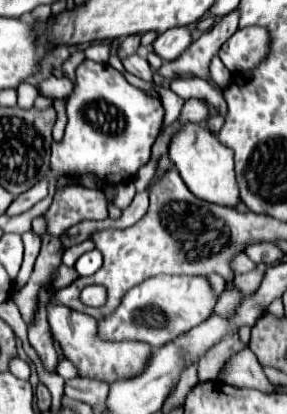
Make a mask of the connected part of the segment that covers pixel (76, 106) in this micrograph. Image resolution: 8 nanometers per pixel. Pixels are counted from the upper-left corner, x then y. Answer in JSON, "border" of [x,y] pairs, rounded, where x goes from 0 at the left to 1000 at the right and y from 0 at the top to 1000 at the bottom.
{"border":[[[296,143],[268,162],[268,205],[233,234],[233,307],[213,345],[185,345],[178,413],[206,423],[324,418],[366,442],[443,437],[526,384],[526,355],[568,292],[547,234],[463,210],[387,157]]]}

